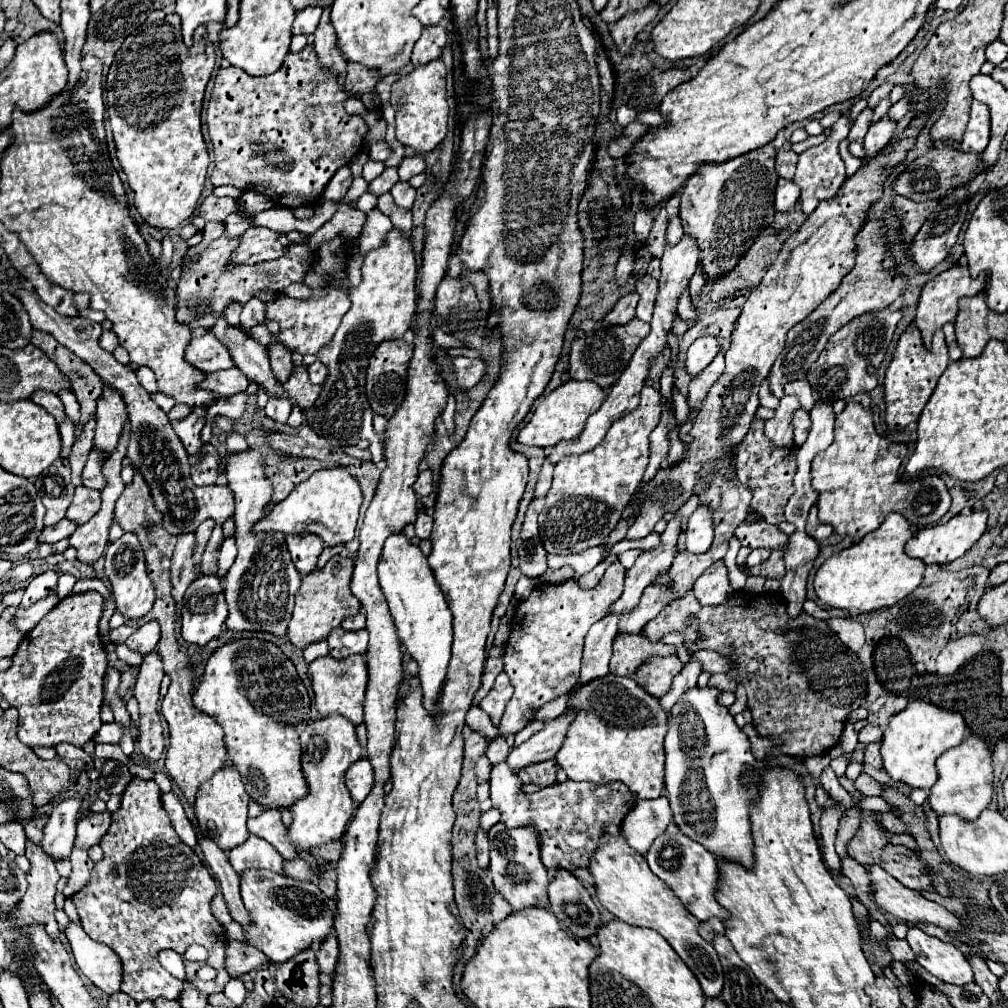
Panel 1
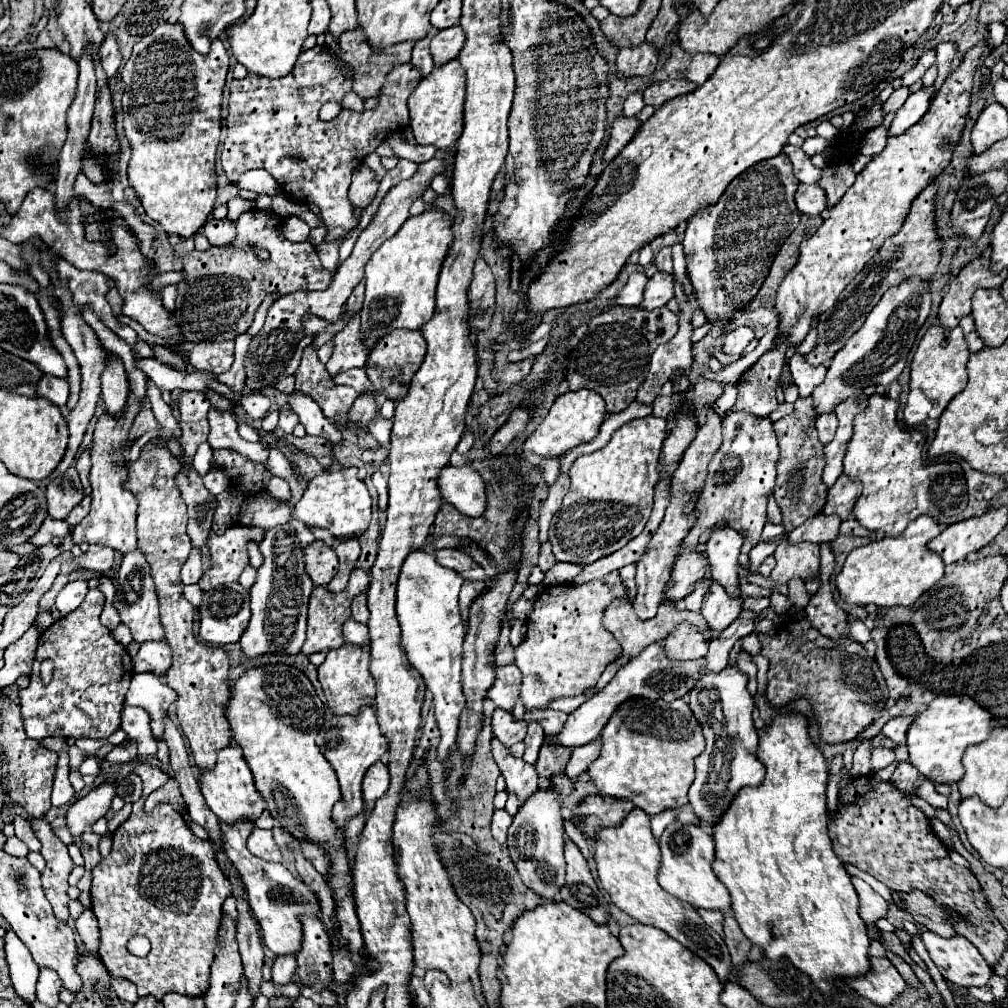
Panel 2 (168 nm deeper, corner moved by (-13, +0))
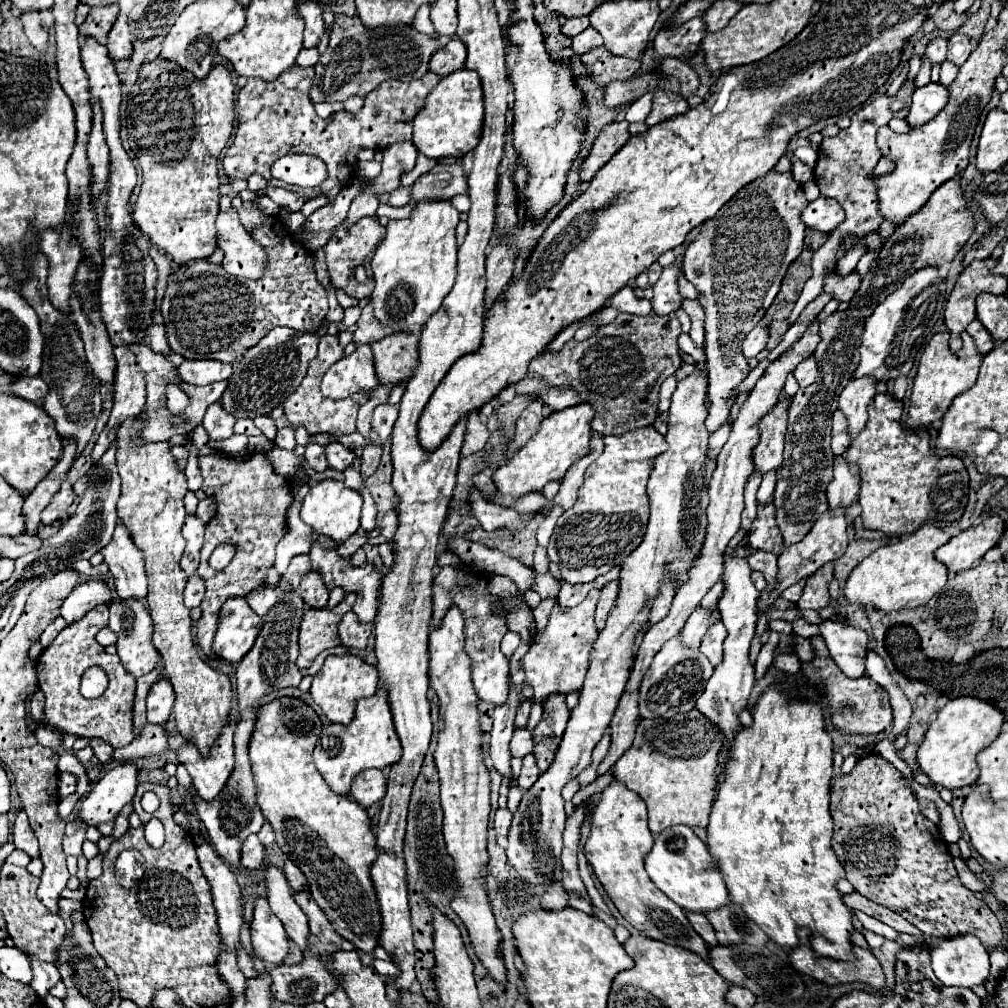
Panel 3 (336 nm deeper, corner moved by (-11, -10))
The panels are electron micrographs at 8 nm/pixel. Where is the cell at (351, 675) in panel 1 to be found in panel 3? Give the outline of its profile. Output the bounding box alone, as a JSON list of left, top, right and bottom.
[310,655,378,725]

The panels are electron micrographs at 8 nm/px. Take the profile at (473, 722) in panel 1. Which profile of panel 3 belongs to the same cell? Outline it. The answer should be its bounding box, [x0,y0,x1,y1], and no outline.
[510,727,532,757]

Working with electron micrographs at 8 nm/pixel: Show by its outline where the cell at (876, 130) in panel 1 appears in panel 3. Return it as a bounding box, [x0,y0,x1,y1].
[906,83,948,129]

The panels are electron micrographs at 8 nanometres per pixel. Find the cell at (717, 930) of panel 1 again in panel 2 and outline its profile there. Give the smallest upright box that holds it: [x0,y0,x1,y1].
[698,909,724,935]

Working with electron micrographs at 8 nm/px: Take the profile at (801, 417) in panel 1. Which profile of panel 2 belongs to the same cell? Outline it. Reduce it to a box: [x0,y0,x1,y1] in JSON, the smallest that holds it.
[816,413,838,445]

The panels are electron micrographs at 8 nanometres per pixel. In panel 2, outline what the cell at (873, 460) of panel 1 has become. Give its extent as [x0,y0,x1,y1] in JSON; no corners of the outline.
[844,393,968,535]

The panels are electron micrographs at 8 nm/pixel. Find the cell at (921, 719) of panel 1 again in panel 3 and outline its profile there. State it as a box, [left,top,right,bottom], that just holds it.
[916,697,1004,789]

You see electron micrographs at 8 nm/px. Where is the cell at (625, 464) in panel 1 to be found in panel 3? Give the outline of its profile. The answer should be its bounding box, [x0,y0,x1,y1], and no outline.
[548,427,668,583]

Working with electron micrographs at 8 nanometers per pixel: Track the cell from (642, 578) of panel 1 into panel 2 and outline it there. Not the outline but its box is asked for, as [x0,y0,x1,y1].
[680,411,780,553]

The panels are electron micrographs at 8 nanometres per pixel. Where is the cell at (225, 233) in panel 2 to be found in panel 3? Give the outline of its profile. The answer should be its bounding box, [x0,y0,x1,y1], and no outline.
[216,209,266,279]

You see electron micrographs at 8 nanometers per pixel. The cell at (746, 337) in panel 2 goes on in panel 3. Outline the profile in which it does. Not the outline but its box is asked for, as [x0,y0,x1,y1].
[742,319,768,357]

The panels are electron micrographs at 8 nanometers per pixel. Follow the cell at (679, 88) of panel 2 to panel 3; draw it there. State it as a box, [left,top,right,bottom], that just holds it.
[646,91,688,125]

